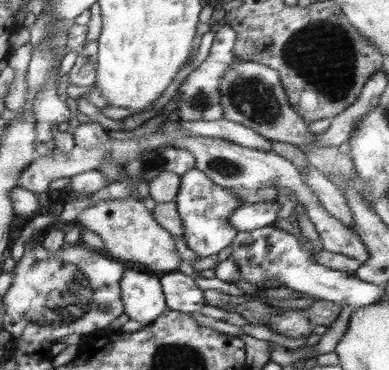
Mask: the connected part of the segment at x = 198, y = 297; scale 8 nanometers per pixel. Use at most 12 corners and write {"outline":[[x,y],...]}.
{"outline":[[180,271],[160,276],[171,310],[193,314],[206,304],[203,290]]}

